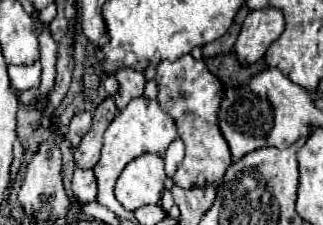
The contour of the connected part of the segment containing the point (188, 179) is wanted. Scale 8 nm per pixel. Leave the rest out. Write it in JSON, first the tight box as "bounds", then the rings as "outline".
{"bounds":[156,55,232,187],"outline":[[[184,55],[176,61],[162,61],[156,67],[156,81],[160,85],[158,101],[164,111],[176,121],[182,131],[182,141],[186,145],[186,157],[174,173],[174,183],[180,187],[194,187],[202,183],[218,183],[232,163],[230,149],[220,135],[216,123],[218,103],[222,99],[222,83],[208,71],[204,61],[196,61],[192,55]]]}

